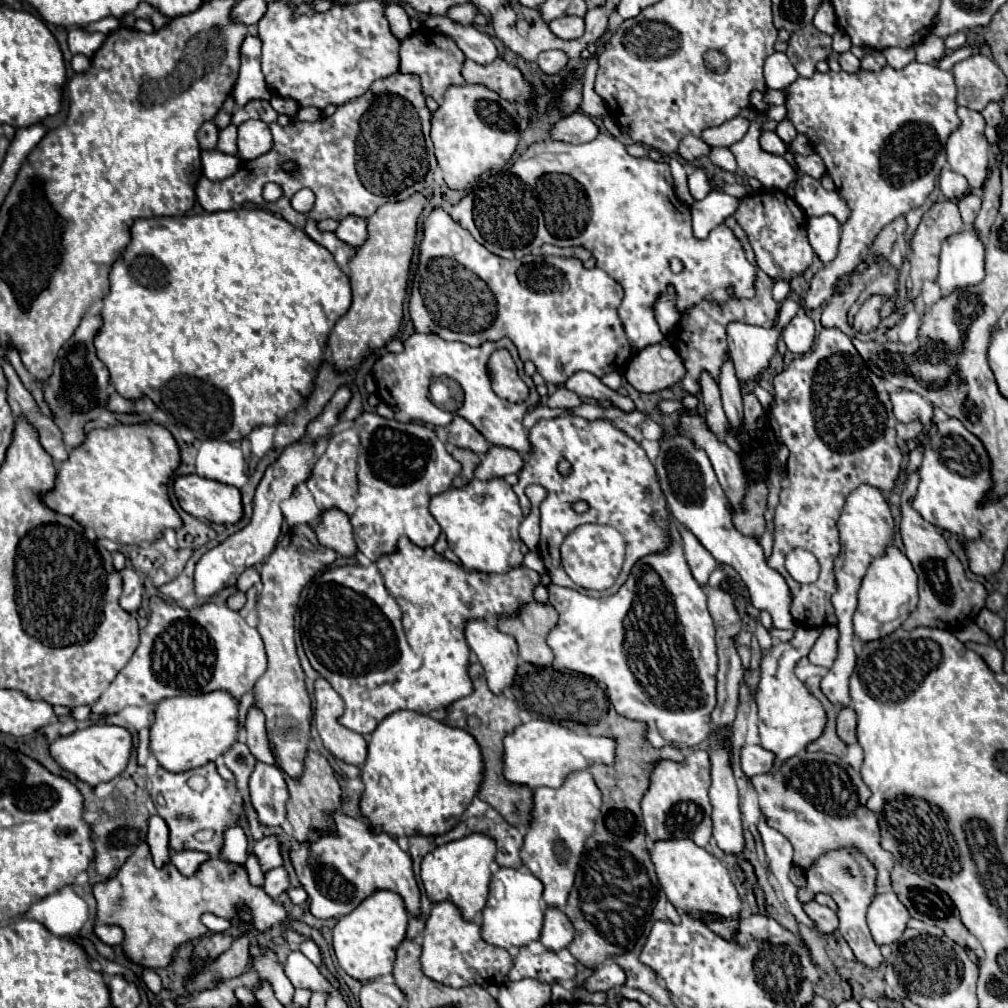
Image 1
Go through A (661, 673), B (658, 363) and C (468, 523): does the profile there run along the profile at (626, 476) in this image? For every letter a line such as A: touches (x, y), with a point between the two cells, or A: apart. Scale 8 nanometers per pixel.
A: touches (636, 562)
B: apart
C: touches (518, 501)

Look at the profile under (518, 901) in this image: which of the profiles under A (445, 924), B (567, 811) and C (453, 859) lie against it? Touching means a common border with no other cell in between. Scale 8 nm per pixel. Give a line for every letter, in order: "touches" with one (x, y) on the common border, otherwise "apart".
A: touches (488, 942)
B: touches (539, 880)
C: touches (488, 893)

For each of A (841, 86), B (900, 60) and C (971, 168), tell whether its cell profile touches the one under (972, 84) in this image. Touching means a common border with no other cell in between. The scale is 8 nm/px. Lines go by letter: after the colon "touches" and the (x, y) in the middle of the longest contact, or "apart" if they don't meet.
A: touches (955, 86)
B: apart
C: touches (969, 108)

